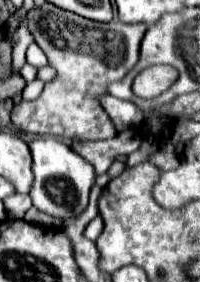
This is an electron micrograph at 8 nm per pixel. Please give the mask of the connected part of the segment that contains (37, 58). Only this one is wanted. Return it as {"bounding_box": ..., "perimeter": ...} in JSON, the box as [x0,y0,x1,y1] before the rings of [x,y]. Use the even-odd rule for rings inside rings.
{"bounding_box":[26,44,48,68],"perimeter":[[[30,44],[30,46],[28,46],[28,50],[26,50],[26,62],[32,64],[34,68],[42,68],[42,66],[48,64],[44,52],[42,52],[36,44]]]}

